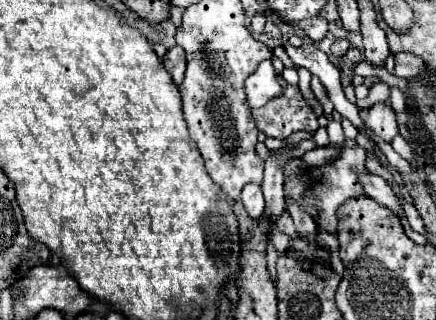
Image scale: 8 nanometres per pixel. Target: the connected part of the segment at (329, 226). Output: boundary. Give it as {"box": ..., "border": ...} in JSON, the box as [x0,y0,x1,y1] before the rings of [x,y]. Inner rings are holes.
{"box":[285,145,367,233],"border":[[[351,145],[351,147],[343,147],[343,155],[327,165],[309,169],[307,175],[297,177],[297,179],[289,179],[285,181],[285,191],[293,195],[295,201],[299,201],[299,205],[303,205],[303,209],[317,221],[319,227],[325,227],[327,231],[335,233],[337,229],[337,209],[339,205],[343,205],[343,201],[347,197],[357,197],[357,195],[365,195],[363,187],[359,185],[359,173],[367,173],[365,169],[365,149],[359,145]]]}

